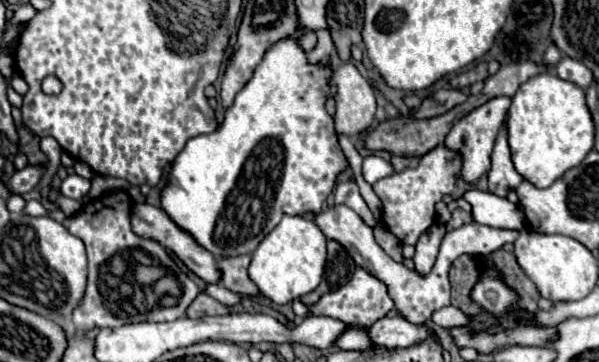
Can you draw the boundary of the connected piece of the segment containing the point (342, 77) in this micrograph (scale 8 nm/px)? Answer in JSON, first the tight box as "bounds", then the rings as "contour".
{"bounds":[328,64,376,136],"contour":[[[354,64],[334,68],[328,84],[336,86],[334,128],[338,134],[356,136],[370,128],[376,114],[376,94]]]}

